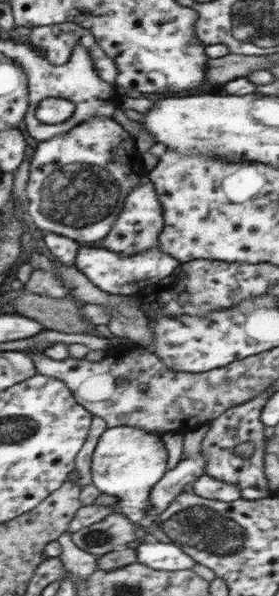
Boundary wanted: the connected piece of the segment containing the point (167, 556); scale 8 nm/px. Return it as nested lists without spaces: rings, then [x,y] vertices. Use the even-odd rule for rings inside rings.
[[[141,542],[135,547],[137,562],[159,571],[193,569],[196,560],[173,542]]]

